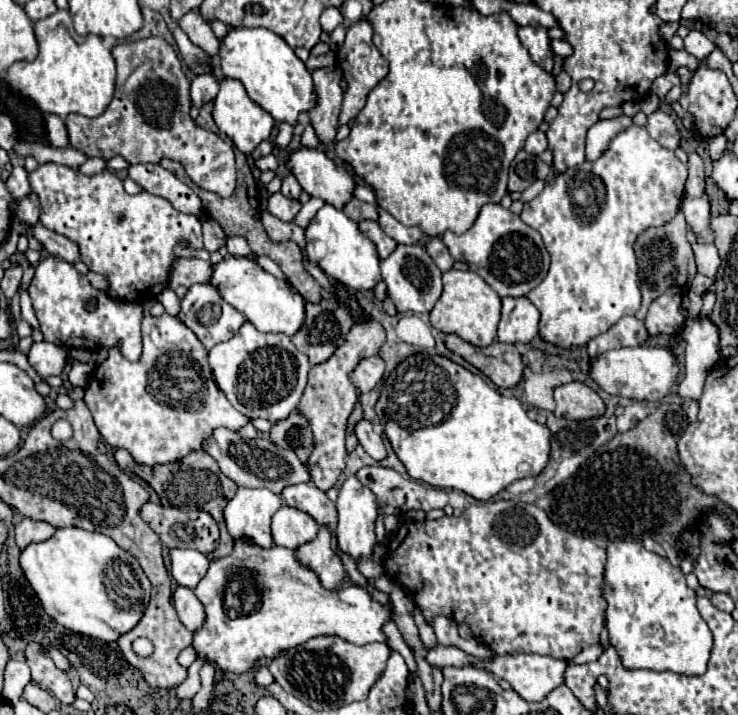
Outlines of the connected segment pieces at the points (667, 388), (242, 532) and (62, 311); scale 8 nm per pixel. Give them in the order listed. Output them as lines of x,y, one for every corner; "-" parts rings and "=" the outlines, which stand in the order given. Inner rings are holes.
622,347
592,359
588,371
592,379
610,395
654,403
672,393
678,377
678,361
666,347
=
240,487
224,509
228,533
234,541
246,539
258,547
272,547
270,521
282,507
282,499
270,489
=
58,257
40,259
36,265
36,273
30,283
30,297
34,305
36,319
40,323
40,331
46,341
64,345
66,349
110,349
118,341
122,343
122,355
130,361
138,361
142,353
142,337
140,337
140,321
142,309
132,303
114,303
106,293
94,289
86,275
78,273
74,265

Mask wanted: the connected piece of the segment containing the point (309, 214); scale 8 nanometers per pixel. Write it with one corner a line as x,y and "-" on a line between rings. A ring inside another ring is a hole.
311,197
308,202
302,205
301,210
296,215
293,222
305,229
323,205
325,205
325,202
323,202
320,198

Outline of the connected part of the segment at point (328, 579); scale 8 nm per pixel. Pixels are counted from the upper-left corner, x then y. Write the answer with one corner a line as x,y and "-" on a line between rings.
322,527
314,541
308,541
296,549
296,559
304,567
312,569
324,589
336,589
344,579
344,567
340,557
330,547
330,529

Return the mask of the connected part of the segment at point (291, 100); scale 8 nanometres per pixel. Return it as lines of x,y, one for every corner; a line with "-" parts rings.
234,27
220,41
218,49
222,75
236,79
244,85
248,97
266,109
278,123
288,121
296,125
300,111
308,111
314,105
314,83
310,71
294,55
294,51
266,27

